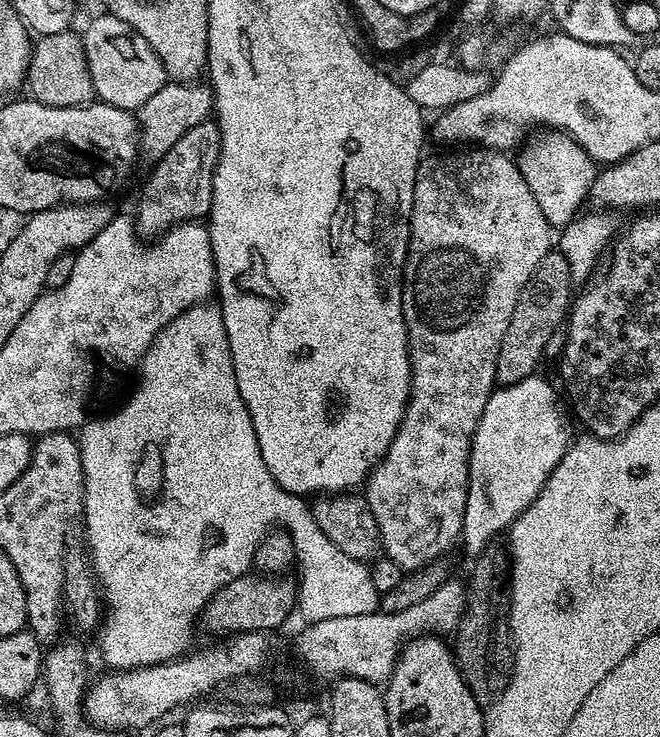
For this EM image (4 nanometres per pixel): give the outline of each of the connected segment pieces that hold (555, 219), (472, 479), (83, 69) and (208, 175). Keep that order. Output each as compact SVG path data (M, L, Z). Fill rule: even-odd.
M555 130L541 133L527 139L521 147L523 150L518 155L517 164L549 227L563 228L581 211L579 208L584 200L587 201L598 170L595 161L568 133Z
M533 374L517 384L497 387L486 402L486 410L472 439L472 451L468 453L468 497L464 511L462 545L469 552L469 557L475 558L485 546L493 543L503 528L504 531L511 529L513 522L528 509L530 502L534 502L546 478L550 478L554 466L558 466L564 451L568 449L570 435L568 436L568 424L564 421L566 408L562 403L561 393L557 389L556 392L540 374Z
M75 31L59 32L49 36L40 36L35 41L32 56L28 60L28 78L31 99L39 104L55 108L82 108L93 103L96 91L90 78L90 66L86 62L84 42Z
M215 122L196 125L178 138L169 152L154 164L144 184L140 209L134 212L134 223L141 237L159 237L177 224L192 222L211 213L212 175L219 157L220 128Z

